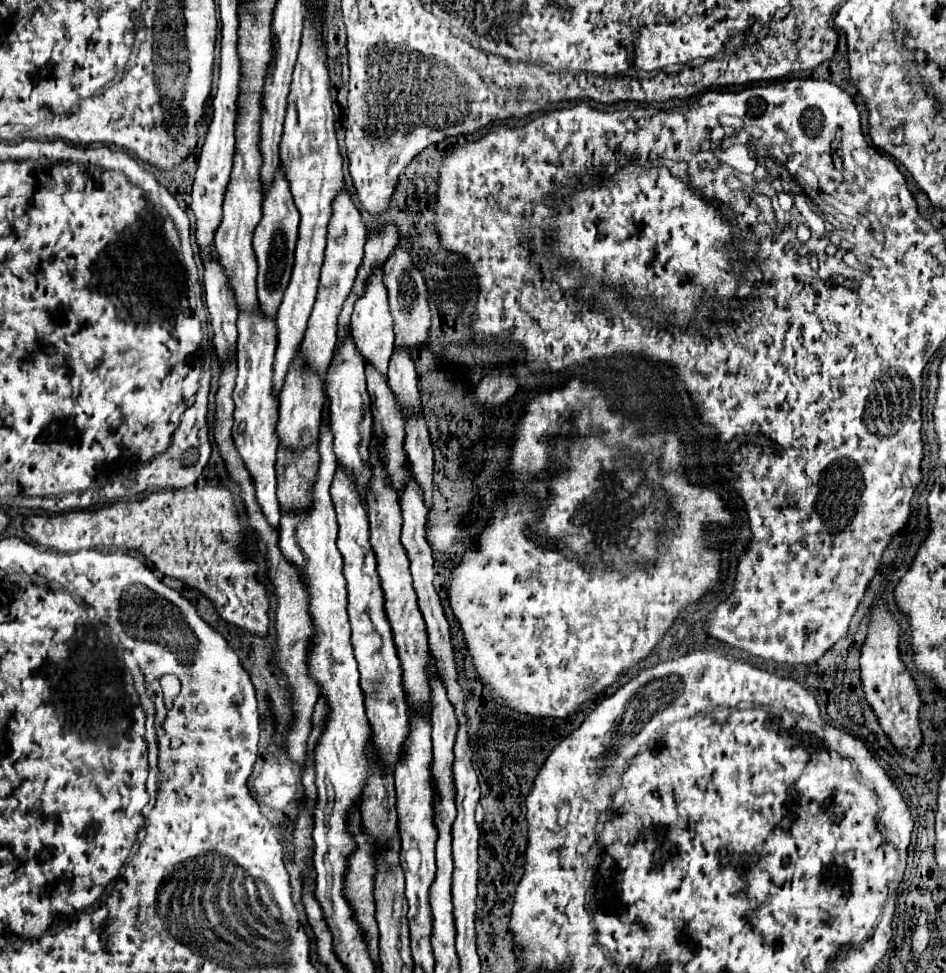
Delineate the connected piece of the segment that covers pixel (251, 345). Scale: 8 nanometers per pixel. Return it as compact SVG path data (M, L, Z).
M261 311L257 313L239 313L237 319L237 385L233 391L235 411L233 411L233 441L235 449L241 455L245 469L253 481L257 503L269 521L269 525L279 531L281 509L275 495L275 453L277 453L277 401L271 393L271 377L273 377L273 357L277 347L275 319L265 317Z

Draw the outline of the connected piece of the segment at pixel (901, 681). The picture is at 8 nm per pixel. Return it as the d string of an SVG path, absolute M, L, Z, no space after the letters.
M879 603L873 613L869 635L861 651L861 683L863 683L865 697L873 707L885 735L891 739L895 749L903 749L907 757L915 759L917 751L923 745L923 735L921 735L919 717L917 717L921 703L919 703L915 681L899 659L897 643L899 643L899 625L885 611L885 605Z

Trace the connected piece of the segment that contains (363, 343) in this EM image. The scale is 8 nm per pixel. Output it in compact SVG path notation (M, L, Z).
M383 269L375 271L367 281L365 295L355 303L355 311L351 317L351 335L355 339L355 349L363 357L363 361L379 371L379 375L387 377L387 367L393 351L393 319L387 305L387 291L383 285Z

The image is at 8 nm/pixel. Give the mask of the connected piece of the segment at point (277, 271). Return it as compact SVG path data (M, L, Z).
M281 169L275 175L273 187L263 199L263 219L259 221L255 233L253 233L253 249L259 263L259 275L257 275L257 293L259 303L267 315L277 315L279 303L283 299L283 291L287 289L291 269L293 269L293 251L297 241L297 227L299 227L299 211L295 211L295 203L291 203L291 191L287 187L287 181L281 173Z

